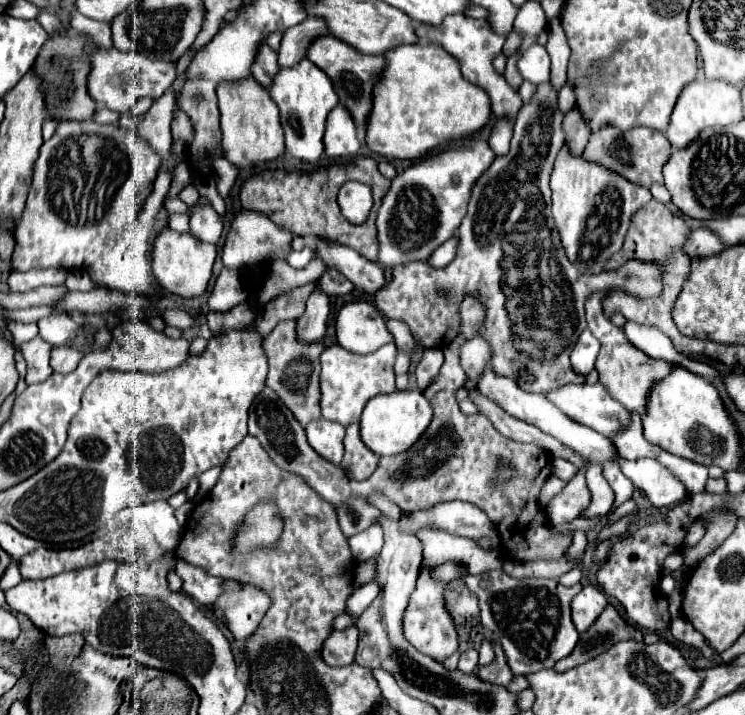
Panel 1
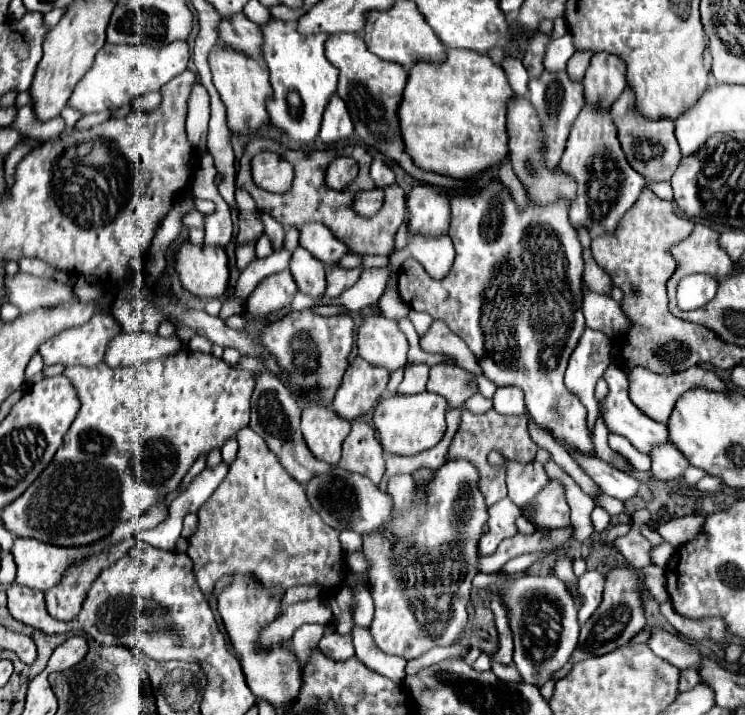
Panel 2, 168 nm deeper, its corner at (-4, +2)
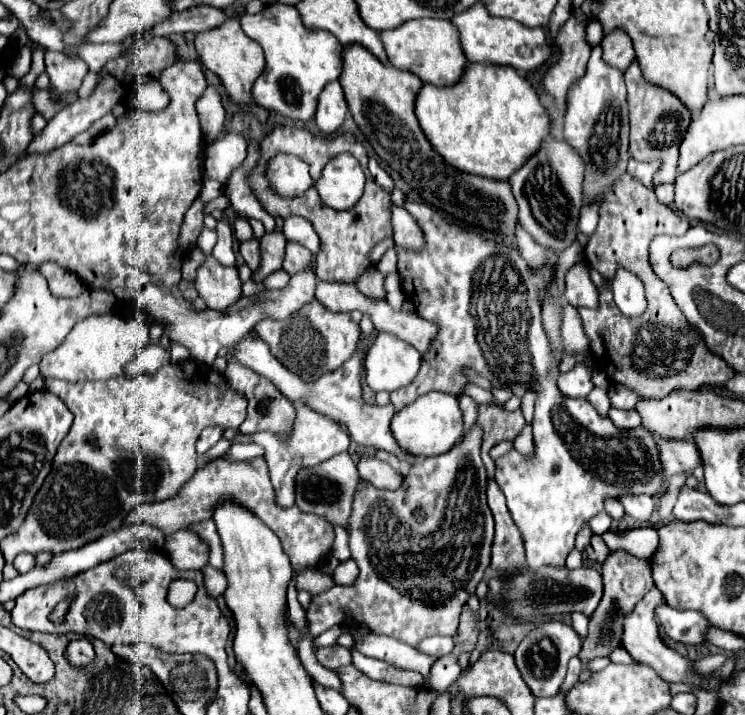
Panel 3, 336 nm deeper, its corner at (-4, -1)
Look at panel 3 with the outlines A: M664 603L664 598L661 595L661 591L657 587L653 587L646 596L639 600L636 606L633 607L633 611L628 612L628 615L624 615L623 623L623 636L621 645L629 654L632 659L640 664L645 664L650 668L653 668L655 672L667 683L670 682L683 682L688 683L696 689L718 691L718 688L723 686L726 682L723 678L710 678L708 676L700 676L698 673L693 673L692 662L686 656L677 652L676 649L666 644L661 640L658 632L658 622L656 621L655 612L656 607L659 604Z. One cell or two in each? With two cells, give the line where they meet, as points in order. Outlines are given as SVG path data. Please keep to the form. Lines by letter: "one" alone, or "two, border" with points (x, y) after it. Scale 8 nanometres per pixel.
A: one

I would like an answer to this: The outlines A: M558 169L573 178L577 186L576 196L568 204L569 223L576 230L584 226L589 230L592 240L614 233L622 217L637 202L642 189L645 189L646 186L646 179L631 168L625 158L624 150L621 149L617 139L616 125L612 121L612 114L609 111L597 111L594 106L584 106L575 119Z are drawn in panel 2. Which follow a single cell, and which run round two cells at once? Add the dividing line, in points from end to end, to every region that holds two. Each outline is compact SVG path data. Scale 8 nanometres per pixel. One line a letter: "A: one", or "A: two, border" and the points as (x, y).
A: one

